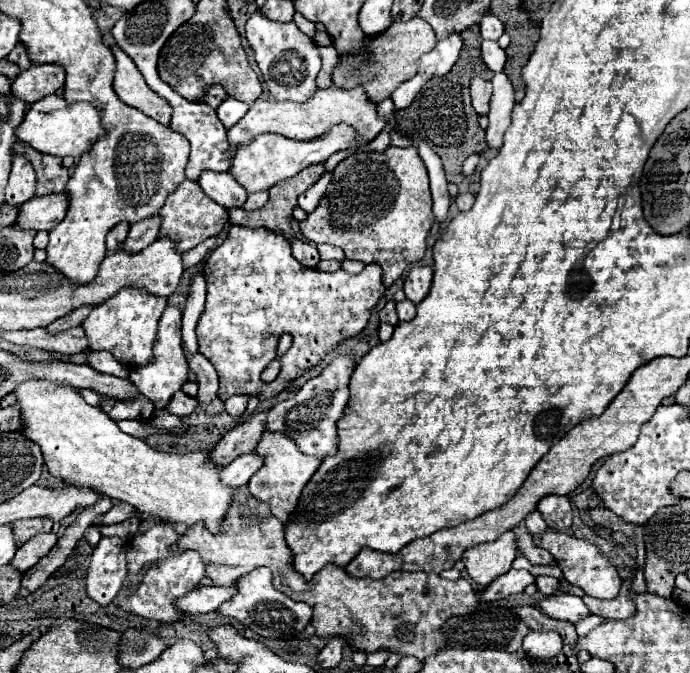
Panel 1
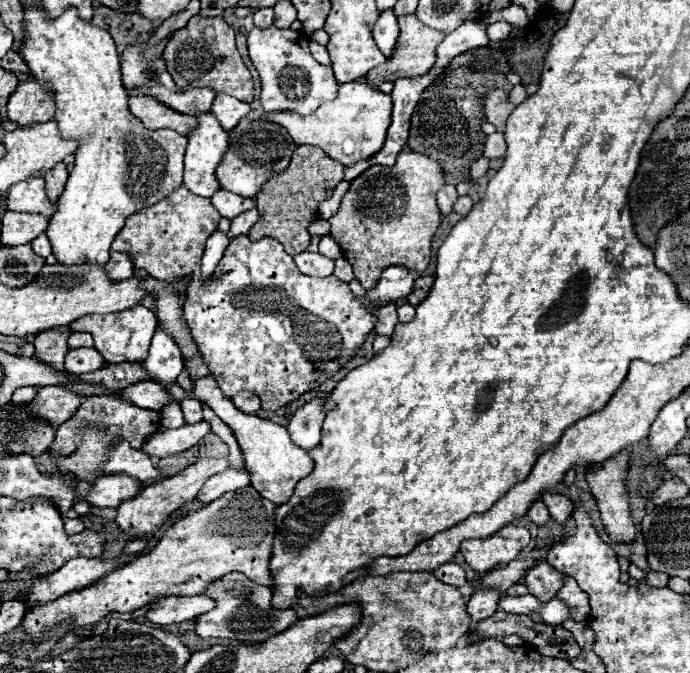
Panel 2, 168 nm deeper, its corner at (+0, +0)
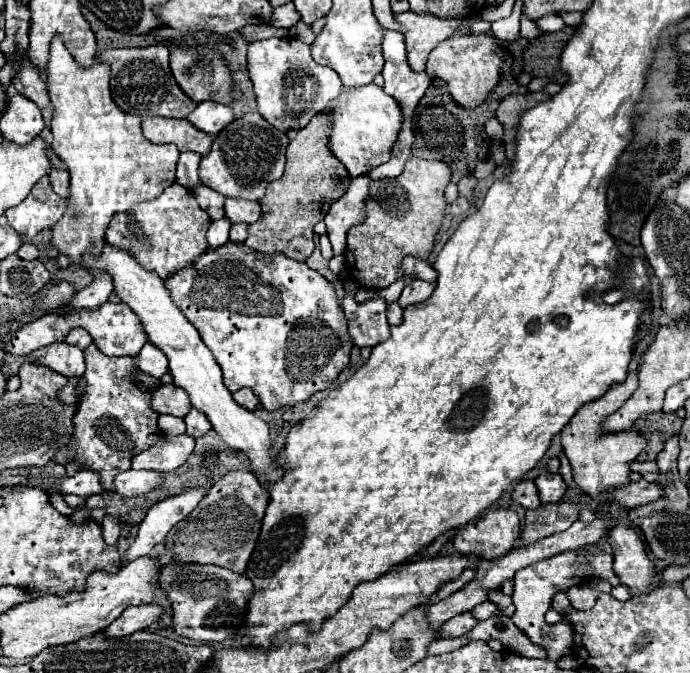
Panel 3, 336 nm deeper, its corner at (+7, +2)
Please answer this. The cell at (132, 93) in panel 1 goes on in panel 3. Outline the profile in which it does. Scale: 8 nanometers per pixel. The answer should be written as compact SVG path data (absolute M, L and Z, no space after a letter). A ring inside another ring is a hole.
M143 118L143 134L155 144L175 144L179 152L197 152L201 156L207 156L213 144L209 134L197 130L187 120Z

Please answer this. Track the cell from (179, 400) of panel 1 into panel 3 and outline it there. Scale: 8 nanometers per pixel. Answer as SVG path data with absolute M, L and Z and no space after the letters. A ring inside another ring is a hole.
M191 410L185 416L185 424L187 424L187 434L193 438L201 438L203 434L207 434L211 430L209 420L205 418L205 414L201 414L199 410Z

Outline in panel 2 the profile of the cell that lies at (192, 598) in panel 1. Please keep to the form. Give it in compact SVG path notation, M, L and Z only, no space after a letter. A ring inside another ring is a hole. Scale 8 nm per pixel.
M204 594L200 596L166 596L160 598L146 614L146 620L166 626L174 622L194 620L196 616L202 616L216 608L216 602Z

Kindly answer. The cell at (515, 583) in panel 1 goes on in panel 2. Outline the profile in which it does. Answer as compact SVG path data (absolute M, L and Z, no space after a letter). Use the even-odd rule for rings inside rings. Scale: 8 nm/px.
M480 588L468 600L468 614L472 616L474 622L480 622L498 610L500 598L502 598L502 592L498 588Z

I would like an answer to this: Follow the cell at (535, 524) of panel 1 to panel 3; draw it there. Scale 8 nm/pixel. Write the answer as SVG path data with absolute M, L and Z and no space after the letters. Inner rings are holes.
M521 480L519 484L515 484L511 498L513 498L513 502L521 504L527 510L537 510L537 506L541 506L539 492L537 492L537 486L533 480Z

